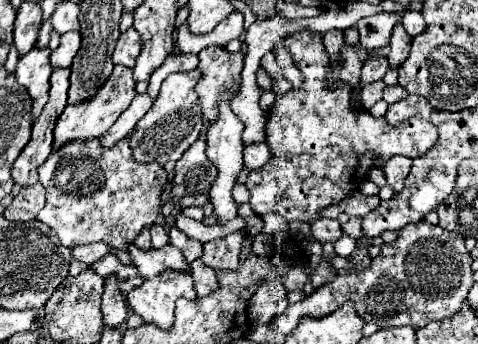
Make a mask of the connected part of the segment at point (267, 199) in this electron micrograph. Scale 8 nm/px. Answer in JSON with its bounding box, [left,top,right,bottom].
[248,30,436,222]

